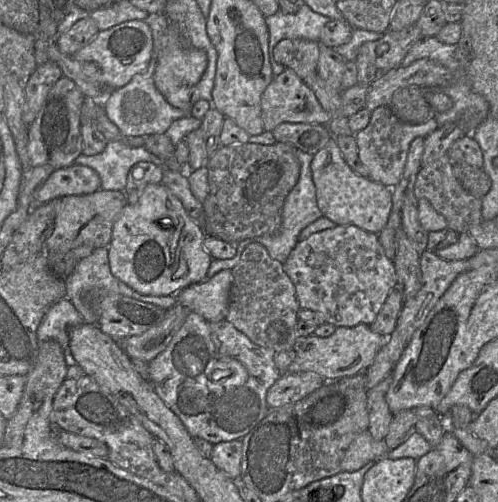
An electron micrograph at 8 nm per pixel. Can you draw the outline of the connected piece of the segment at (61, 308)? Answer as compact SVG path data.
M63 297L45 313L37 328L37 339L39 343L47 340L57 341L64 351L66 364L77 364L69 347L69 329L83 323L82 316L72 302Z

